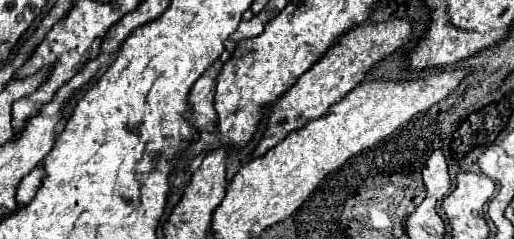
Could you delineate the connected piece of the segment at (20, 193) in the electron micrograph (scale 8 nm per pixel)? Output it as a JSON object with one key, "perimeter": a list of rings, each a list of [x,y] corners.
{"perimeter":[[[38,165],[36,169],[32,169],[32,173],[28,173],[16,191],[16,201],[20,205],[28,205],[28,201],[32,201],[32,197],[36,195],[36,189],[40,189],[40,181],[44,179],[44,167]]]}

